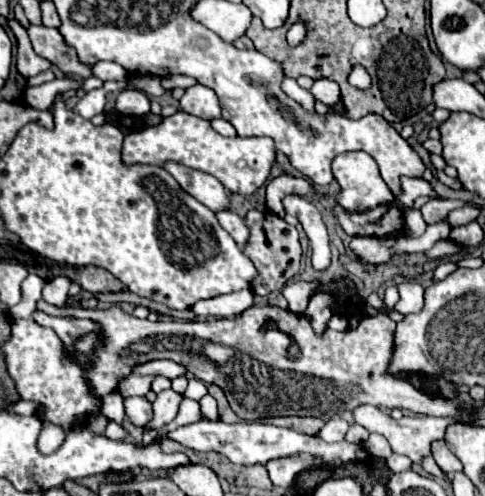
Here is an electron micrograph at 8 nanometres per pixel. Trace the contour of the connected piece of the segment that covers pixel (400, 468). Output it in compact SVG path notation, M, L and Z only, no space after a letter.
M391 454L391 456L387 458L387 466L389 466L393 472L405 472L405 470L411 470L413 462L411 462L407 456Z

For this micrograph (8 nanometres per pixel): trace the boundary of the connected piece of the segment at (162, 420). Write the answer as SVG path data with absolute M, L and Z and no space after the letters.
M163 390L161 394L157 394L157 400L153 402L153 418L143 426L143 432L159 430L165 424L169 424L175 418L181 400L183 396L173 390Z

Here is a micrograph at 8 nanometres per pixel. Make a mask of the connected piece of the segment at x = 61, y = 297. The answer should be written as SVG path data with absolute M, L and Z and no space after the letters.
M63 276L47 282L45 288L43 288L43 300L57 306L57 308L61 308L65 304L65 300L67 300L69 286L71 286L71 280L63 278Z

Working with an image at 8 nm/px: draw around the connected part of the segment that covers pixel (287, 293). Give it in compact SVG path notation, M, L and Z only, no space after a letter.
M293 282L293 284L287 284L283 288L283 296L287 298L289 302L289 310L295 312L295 314L303 314L305 308L307 308L307 302L309 302L309 296L311 292L317 288L319 284L317 282Z

